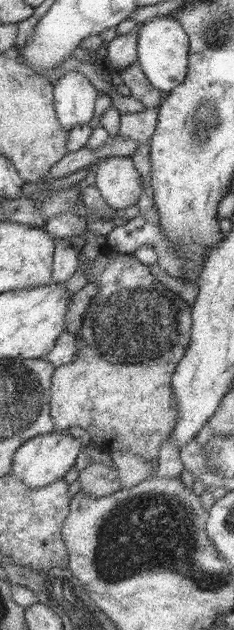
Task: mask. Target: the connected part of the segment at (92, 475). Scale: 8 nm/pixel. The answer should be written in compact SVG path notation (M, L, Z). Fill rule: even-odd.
M95 463L80 471L77 481L81 482L81 490L95 497L111 495L120 490L119 471L103 463Z

